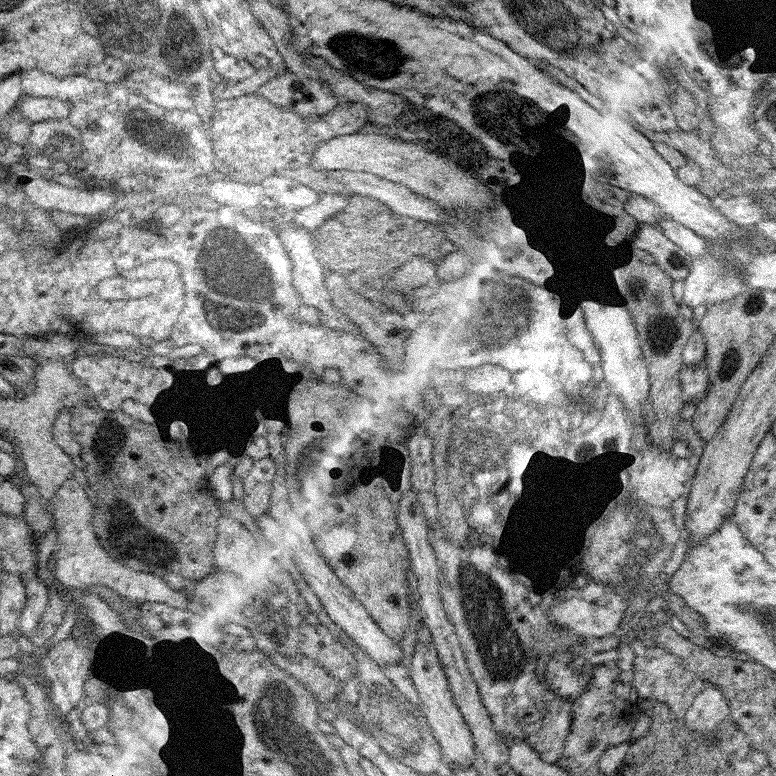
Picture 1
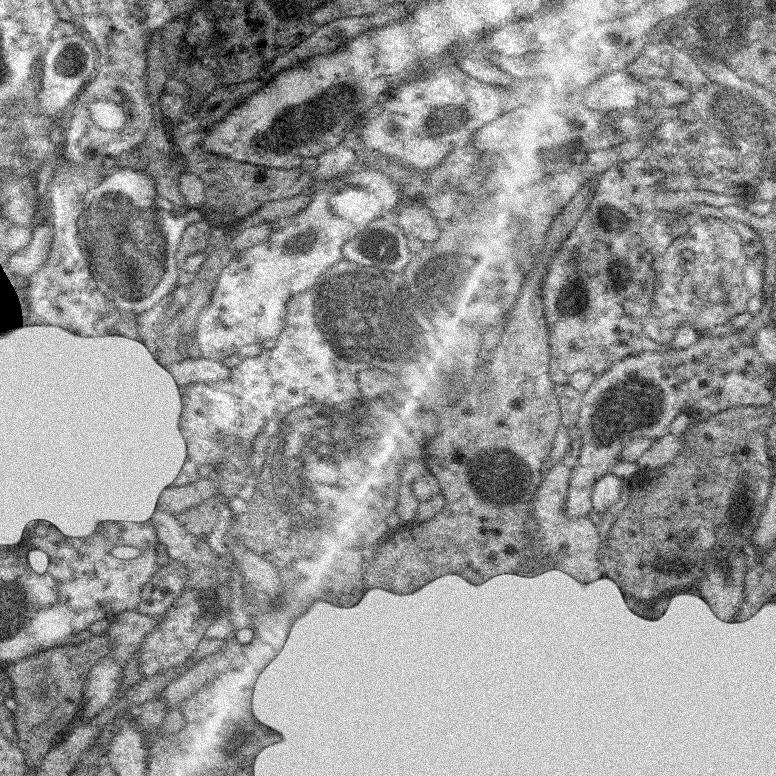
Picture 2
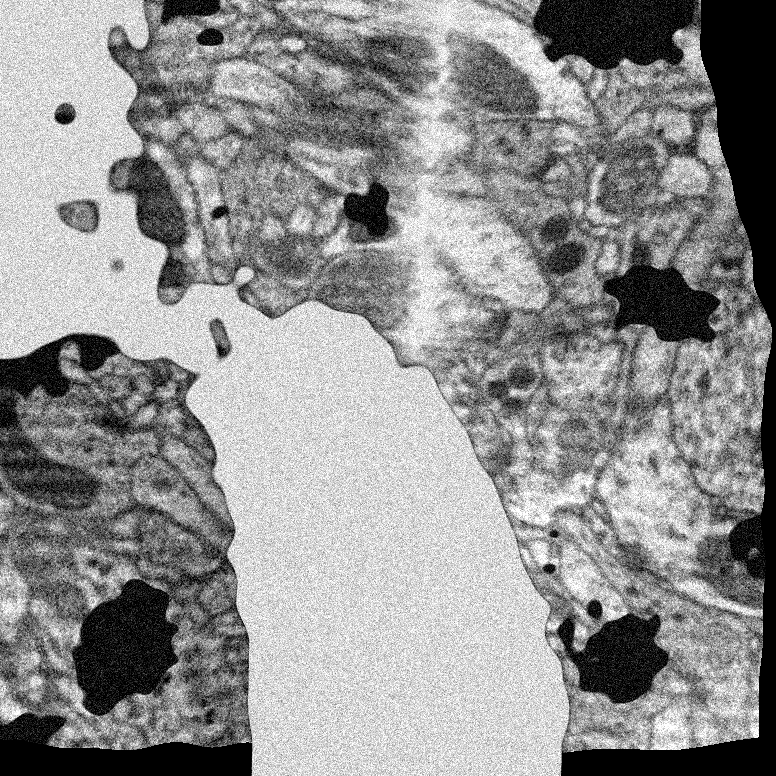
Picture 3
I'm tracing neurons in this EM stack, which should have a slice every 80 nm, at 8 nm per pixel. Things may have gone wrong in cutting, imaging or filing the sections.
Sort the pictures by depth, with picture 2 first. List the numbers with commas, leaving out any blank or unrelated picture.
2, 3, 1

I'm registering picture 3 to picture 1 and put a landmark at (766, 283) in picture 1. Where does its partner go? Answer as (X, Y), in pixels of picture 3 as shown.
(664, 191)

